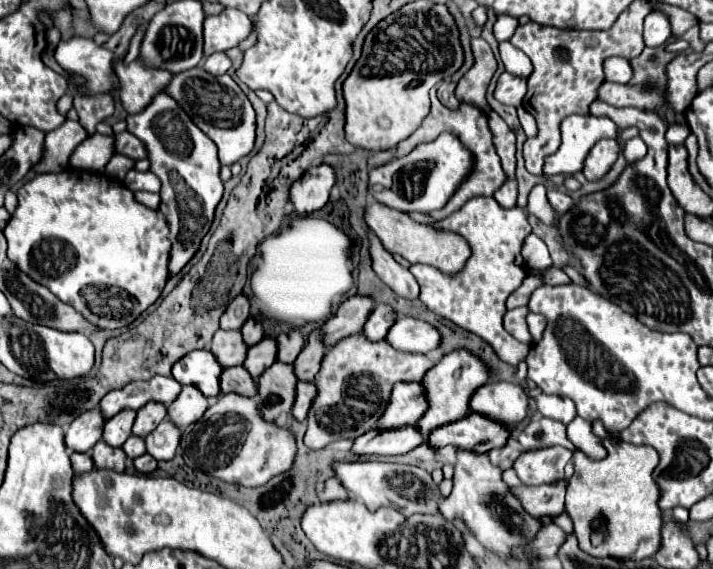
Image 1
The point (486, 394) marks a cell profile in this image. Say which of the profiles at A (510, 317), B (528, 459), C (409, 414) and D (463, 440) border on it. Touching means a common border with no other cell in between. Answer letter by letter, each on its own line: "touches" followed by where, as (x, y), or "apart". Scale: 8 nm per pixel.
A: apart
B: apart
C: apart
D: touches (491, 418)

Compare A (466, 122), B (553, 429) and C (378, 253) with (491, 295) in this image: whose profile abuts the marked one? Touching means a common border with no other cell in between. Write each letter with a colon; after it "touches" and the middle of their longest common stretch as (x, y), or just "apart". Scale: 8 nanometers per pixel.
A: touches (464, 203)
B: apart
C: touches (416, 281)

